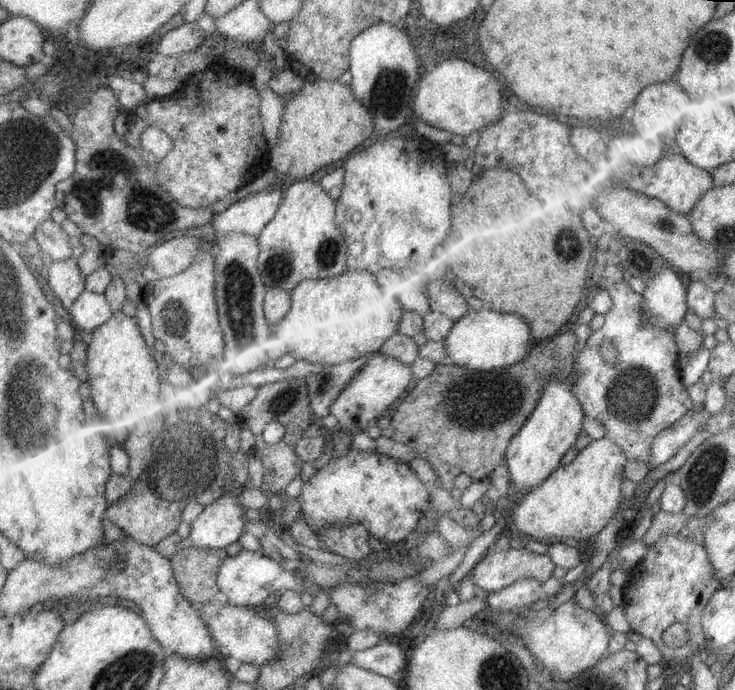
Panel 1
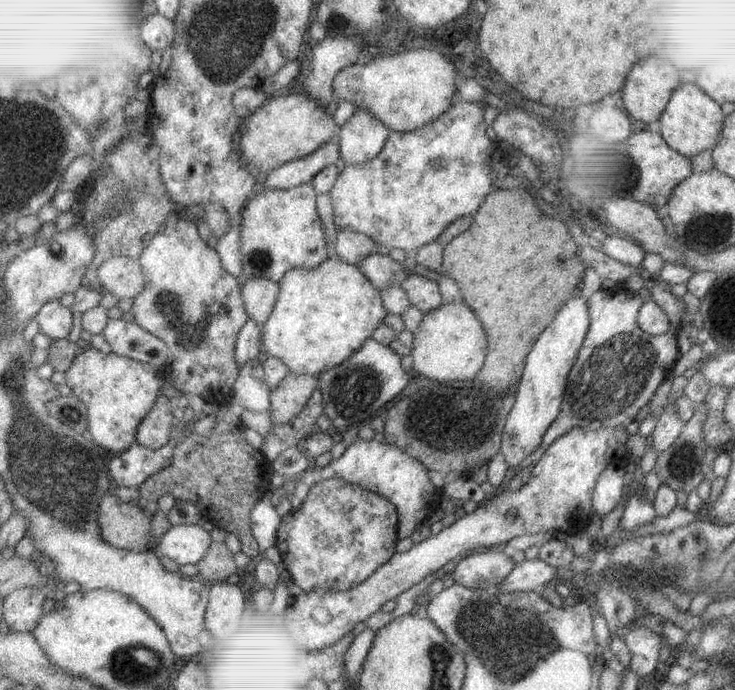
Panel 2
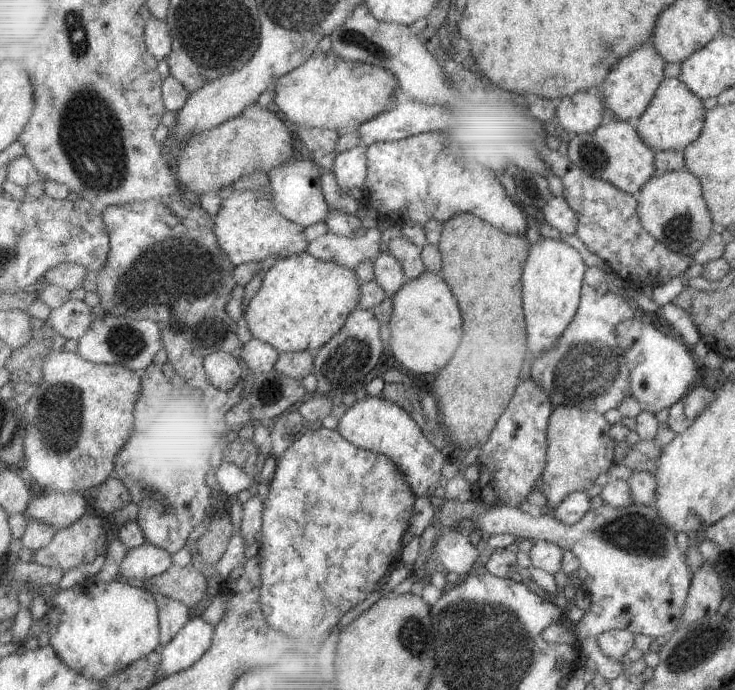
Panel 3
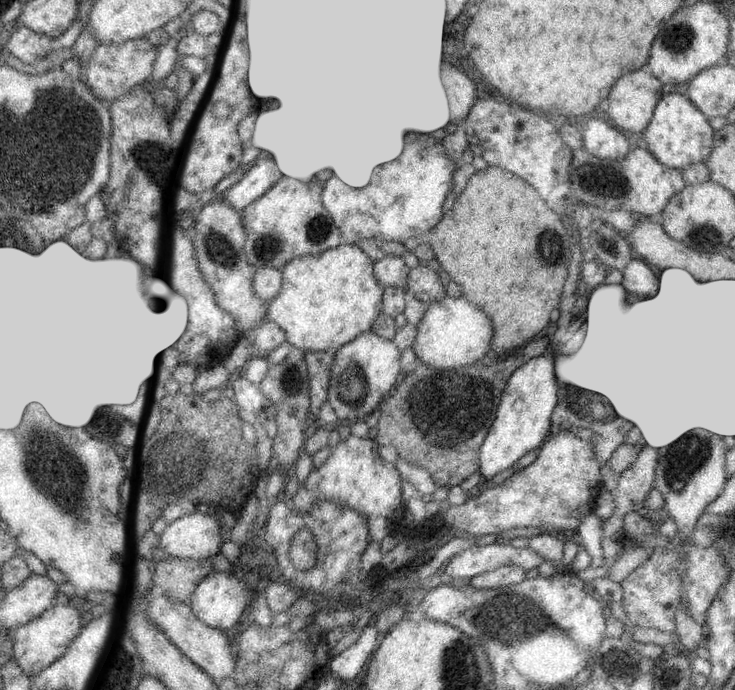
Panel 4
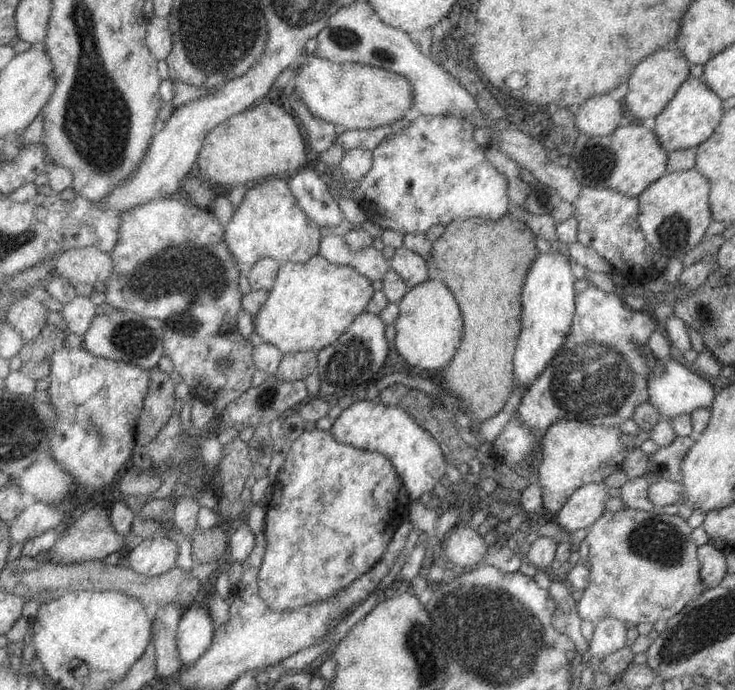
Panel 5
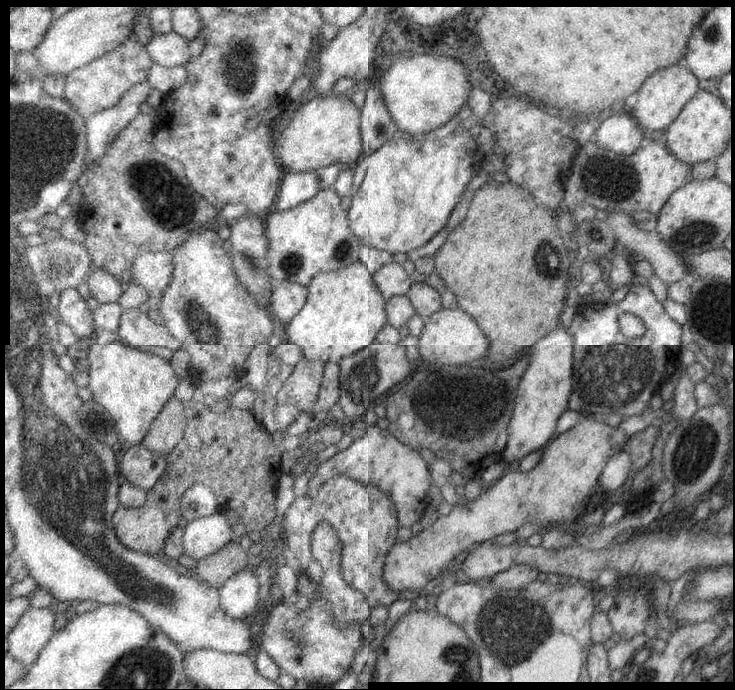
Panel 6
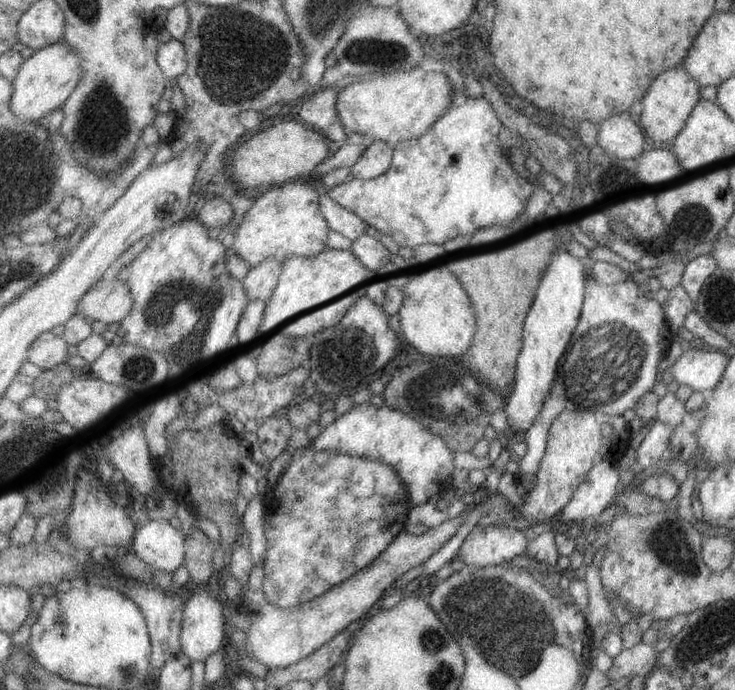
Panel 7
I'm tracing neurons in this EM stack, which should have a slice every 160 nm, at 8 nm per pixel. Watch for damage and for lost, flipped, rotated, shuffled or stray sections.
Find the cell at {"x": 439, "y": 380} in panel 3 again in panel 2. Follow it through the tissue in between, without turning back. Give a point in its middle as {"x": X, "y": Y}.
{"x": 520, "y": 269}

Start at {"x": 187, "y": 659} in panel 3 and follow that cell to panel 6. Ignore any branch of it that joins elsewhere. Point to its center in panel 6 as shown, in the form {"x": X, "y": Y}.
{"x": 240, "y": 594}

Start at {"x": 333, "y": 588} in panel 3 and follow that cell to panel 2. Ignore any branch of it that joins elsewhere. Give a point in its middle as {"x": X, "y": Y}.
{"x": 343, "y": 534}

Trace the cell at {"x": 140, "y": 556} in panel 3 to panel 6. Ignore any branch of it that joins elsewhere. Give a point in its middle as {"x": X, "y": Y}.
{"x": 204, "y": 537}

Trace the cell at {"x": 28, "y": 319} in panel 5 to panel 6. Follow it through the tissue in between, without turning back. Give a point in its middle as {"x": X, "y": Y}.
{"x": 74, "y": 309}

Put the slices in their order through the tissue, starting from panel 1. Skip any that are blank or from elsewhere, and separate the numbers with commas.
1, 4, 6, 2, 7, 5, 3

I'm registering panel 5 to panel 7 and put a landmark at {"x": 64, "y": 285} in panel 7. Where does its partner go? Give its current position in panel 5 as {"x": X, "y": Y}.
{"x": 63, "y": 242}

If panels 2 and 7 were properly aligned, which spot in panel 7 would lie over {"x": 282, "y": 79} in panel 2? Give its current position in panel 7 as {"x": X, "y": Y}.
{"x": 294, "y": 106}

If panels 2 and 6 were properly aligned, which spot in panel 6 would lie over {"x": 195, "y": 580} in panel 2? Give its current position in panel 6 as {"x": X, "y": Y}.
{"x": 202, "y": 581}

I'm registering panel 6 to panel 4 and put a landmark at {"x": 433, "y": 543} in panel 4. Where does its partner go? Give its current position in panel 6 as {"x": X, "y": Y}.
{"x": 450, "y": 542}

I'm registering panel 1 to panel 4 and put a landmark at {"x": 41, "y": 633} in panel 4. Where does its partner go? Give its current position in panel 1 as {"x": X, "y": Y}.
{"x": 13, "y": 635}

